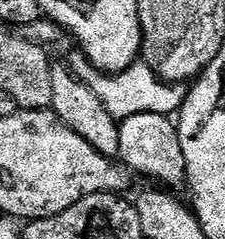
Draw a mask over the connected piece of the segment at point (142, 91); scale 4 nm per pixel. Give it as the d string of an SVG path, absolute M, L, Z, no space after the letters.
M75 54L71 60L68 60L68 64L75 76L91 88L112 118L119 122L132 118L132 114L141 112L174 114L186 101L188 91L186 84L168 84L165 80L161 80L149 66L141 62L128 66L123 72L112 73L102 72L81 54Z

